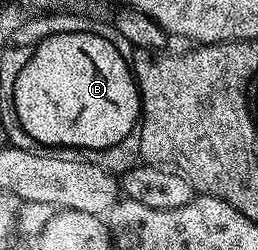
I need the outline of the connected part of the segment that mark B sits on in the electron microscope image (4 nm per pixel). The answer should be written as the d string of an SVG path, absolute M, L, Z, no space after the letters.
M95 30L84 33L58 33L46 37L31 49L32 65L25 69L24 76L18 78L17 109L18 115L24 119L24 129L27 132L32 132L32 137L39 138L39 140L53 140L53 149L109 148L118 142L122 142L122 138L126 138L126 134L130 134L137 127L140 119L140 90L136 87L136 78L132 74L132 69L126 56L123 56L106 37L99 36L99 34L100 32Z

